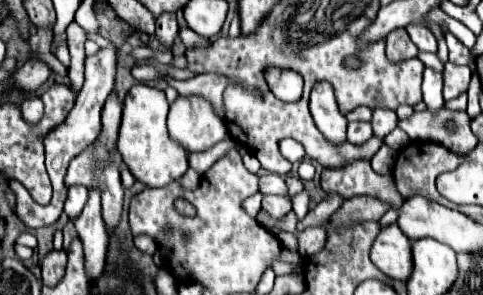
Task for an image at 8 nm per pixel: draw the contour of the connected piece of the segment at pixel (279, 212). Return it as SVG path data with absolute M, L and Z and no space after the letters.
M264 196L262 208L272 216L272 218L282 218L286 212L292 210L292 204L284 196Z

